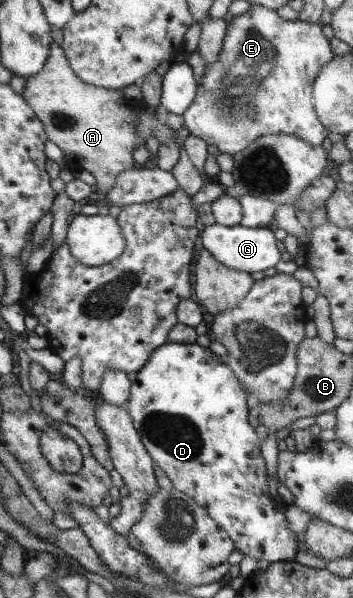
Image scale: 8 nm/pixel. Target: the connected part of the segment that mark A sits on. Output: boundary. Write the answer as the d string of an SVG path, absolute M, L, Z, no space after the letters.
M55 42L50 46L50 55L40 73L25 80L24 94L26 103L32 108L36 118L42 122L47 140L51 140L64 152L65 159L71 168L86 170L96 179L94 184L97 196L105 197L113 189L118 176L126 170L132 170L136 166L133 155L134 150L142 144L146 144L145 138L137 132L137 116L134 107L137 102L128 101L122 91L107 90L101 87L88 85L82 82L68 63L62 46Z

